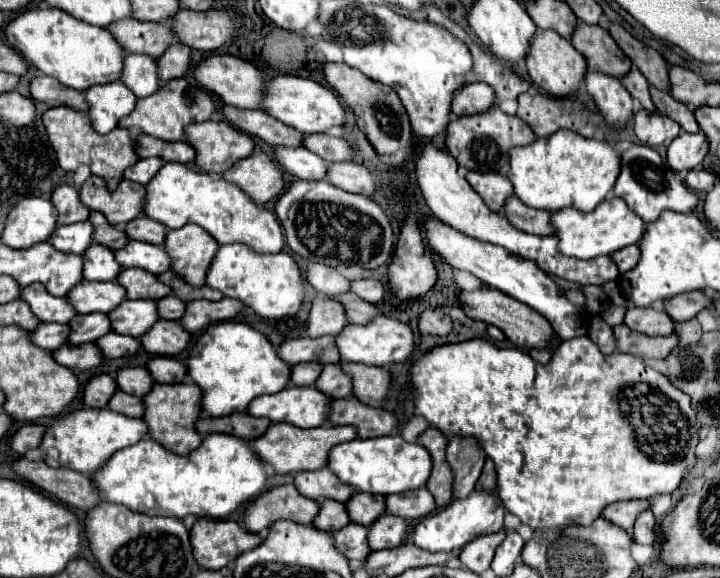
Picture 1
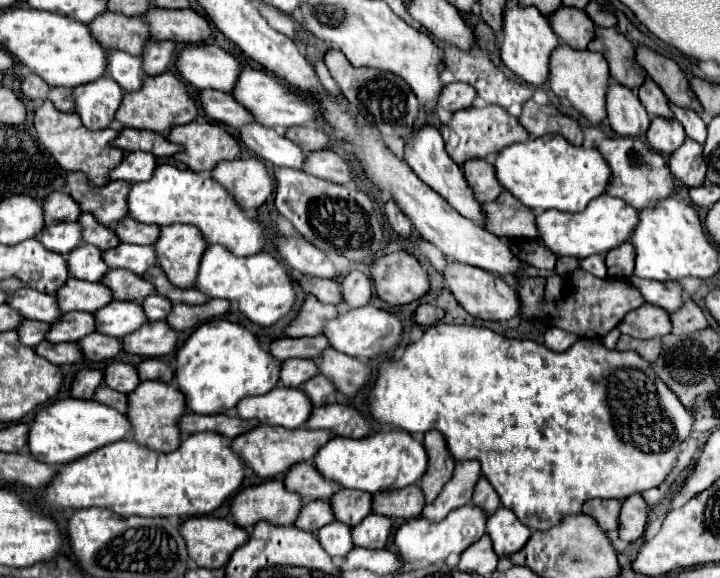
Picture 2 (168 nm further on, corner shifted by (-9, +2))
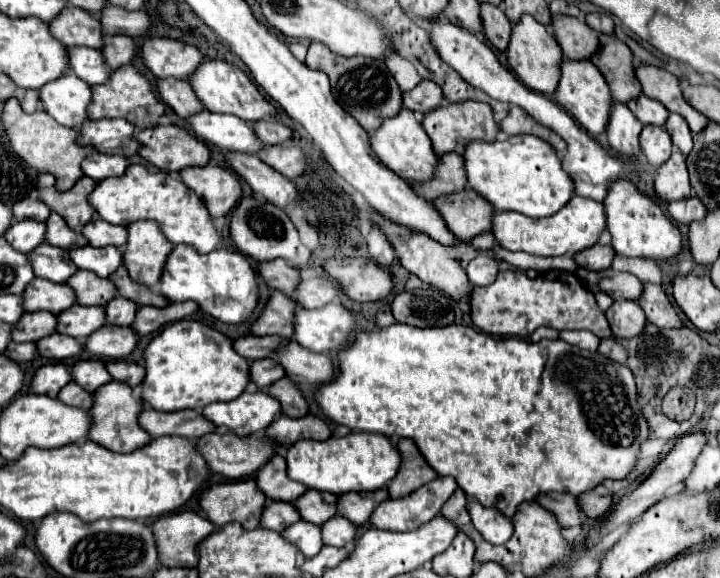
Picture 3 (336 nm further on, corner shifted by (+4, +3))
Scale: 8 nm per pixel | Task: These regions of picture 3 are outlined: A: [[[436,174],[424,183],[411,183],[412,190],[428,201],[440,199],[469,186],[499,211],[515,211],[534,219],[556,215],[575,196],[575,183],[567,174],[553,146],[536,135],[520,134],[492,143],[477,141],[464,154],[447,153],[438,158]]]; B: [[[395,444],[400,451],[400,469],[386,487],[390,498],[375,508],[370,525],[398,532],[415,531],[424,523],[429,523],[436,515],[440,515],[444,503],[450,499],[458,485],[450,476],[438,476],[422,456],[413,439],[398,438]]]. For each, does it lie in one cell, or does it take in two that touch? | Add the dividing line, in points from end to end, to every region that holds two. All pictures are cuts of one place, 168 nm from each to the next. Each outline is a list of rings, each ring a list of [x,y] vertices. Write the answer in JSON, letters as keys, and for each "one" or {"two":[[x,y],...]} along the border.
{"A":{"two":[[462,154],[463,170],[466,173],[468,185]]},"B":{"two":[[437,475],[405,496],[390,498]]}}

